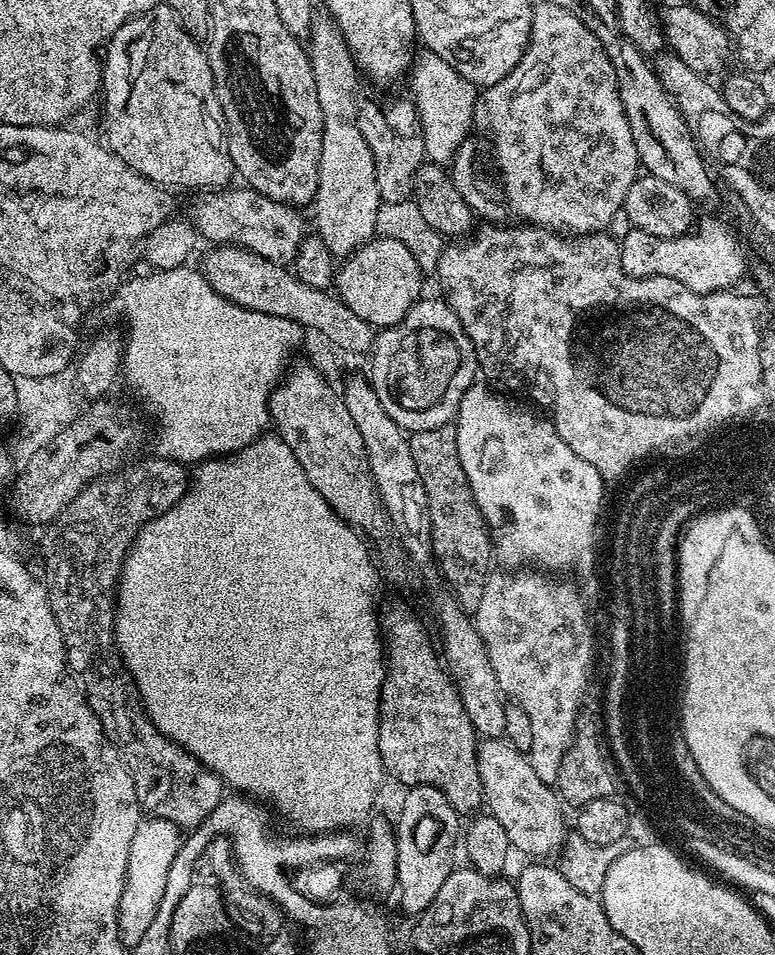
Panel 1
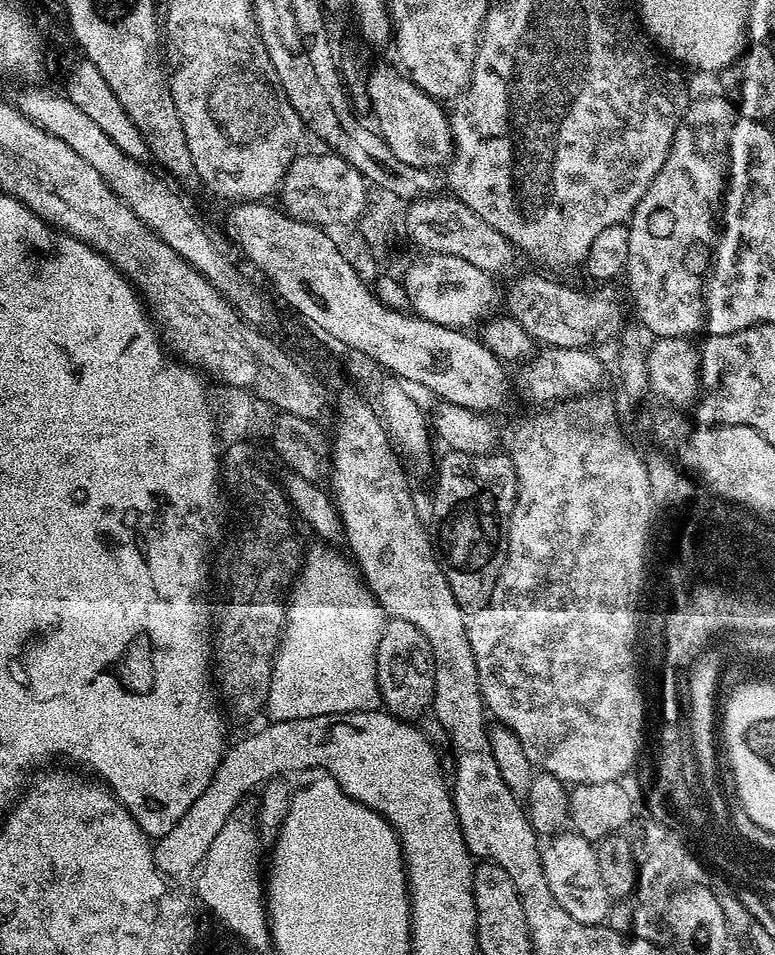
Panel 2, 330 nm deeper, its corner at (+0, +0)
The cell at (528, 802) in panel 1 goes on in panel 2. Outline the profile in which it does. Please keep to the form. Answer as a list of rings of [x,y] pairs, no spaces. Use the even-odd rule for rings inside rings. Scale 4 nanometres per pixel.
[[[571,830],[557,832],[543,845],[540,861],[546,882],[550,882],[550,894],[554,894],[558,906],[562,906],[562,910],[566,910],[574,922],[604,924],[609,919],[610,899],[605,887],[600,884],[596,864],[593,864],[585,838]]]

